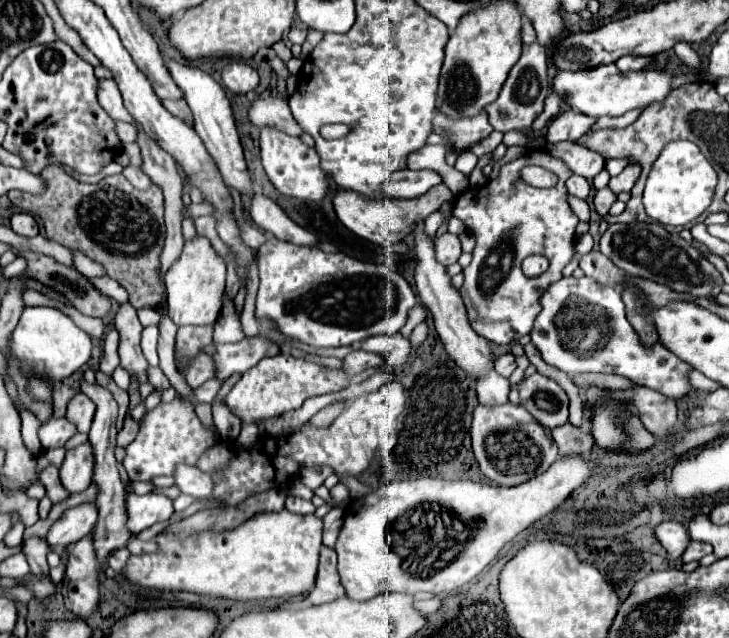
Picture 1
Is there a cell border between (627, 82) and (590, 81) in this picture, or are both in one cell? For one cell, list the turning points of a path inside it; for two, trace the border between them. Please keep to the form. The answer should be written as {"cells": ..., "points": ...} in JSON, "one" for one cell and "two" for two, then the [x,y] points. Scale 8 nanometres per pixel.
{"cells":"one","points":[[595,93]]}

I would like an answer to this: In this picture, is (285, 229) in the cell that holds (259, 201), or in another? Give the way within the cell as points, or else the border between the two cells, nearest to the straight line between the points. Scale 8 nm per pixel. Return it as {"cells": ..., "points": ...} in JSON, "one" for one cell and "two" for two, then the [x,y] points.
{"cells":"one","points":[[269,221]]}

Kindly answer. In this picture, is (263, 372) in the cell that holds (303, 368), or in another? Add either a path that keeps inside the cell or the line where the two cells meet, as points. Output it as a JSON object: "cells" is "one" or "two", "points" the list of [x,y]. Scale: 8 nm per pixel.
{"cells":"one","points":[[282,366]]}

